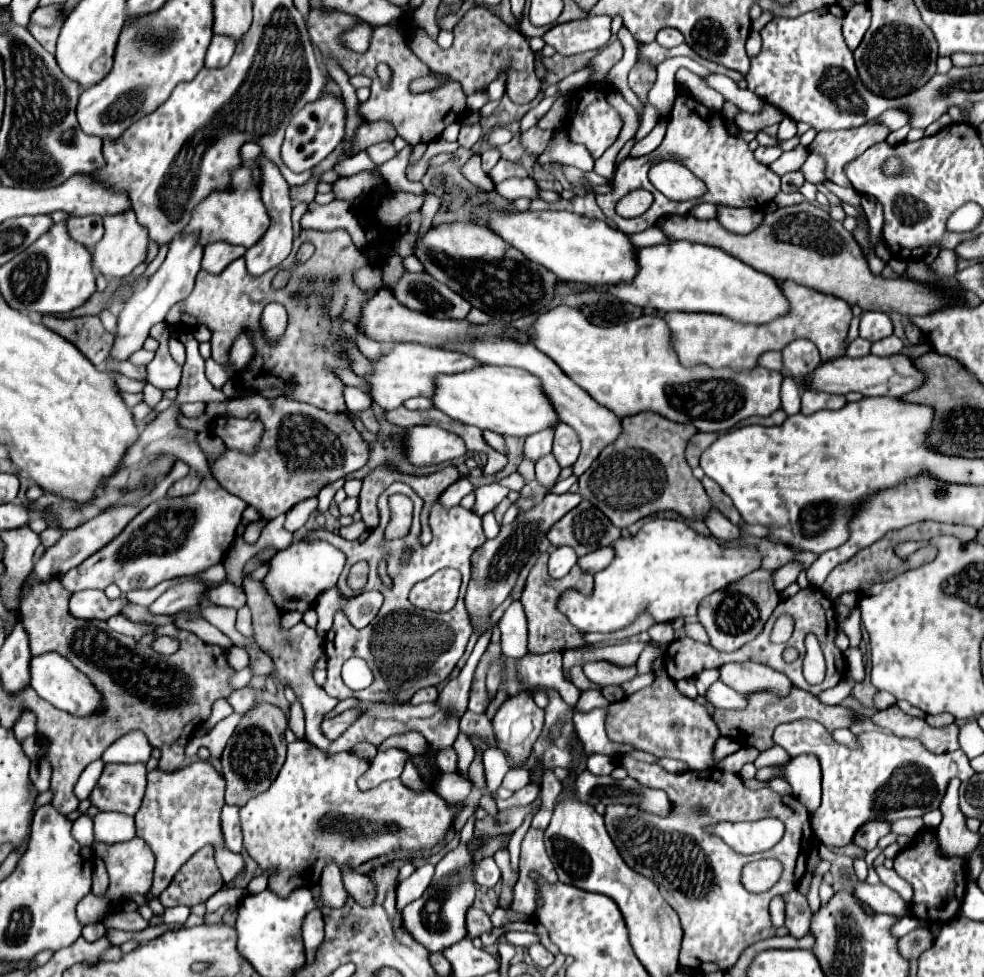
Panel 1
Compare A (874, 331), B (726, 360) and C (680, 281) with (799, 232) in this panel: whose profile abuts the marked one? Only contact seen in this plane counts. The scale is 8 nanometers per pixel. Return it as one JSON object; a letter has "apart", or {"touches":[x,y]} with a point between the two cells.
{"A":{"touches":[877,310]},"B":{"touches":[815,289]},"C":{"touches":[729,254]}}

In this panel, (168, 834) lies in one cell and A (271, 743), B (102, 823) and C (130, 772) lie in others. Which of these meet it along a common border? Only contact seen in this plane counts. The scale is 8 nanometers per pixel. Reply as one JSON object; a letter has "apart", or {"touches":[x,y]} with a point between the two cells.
{"A":{"touches":[224,787]},"B":{"touches":[134,826]},"C":{"touches":[143,795]}}

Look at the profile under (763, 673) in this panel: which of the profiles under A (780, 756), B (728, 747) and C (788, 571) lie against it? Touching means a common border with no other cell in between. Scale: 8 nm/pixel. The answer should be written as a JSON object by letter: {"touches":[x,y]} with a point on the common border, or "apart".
{"A":"apart","B":"apart","C":"apart"}

